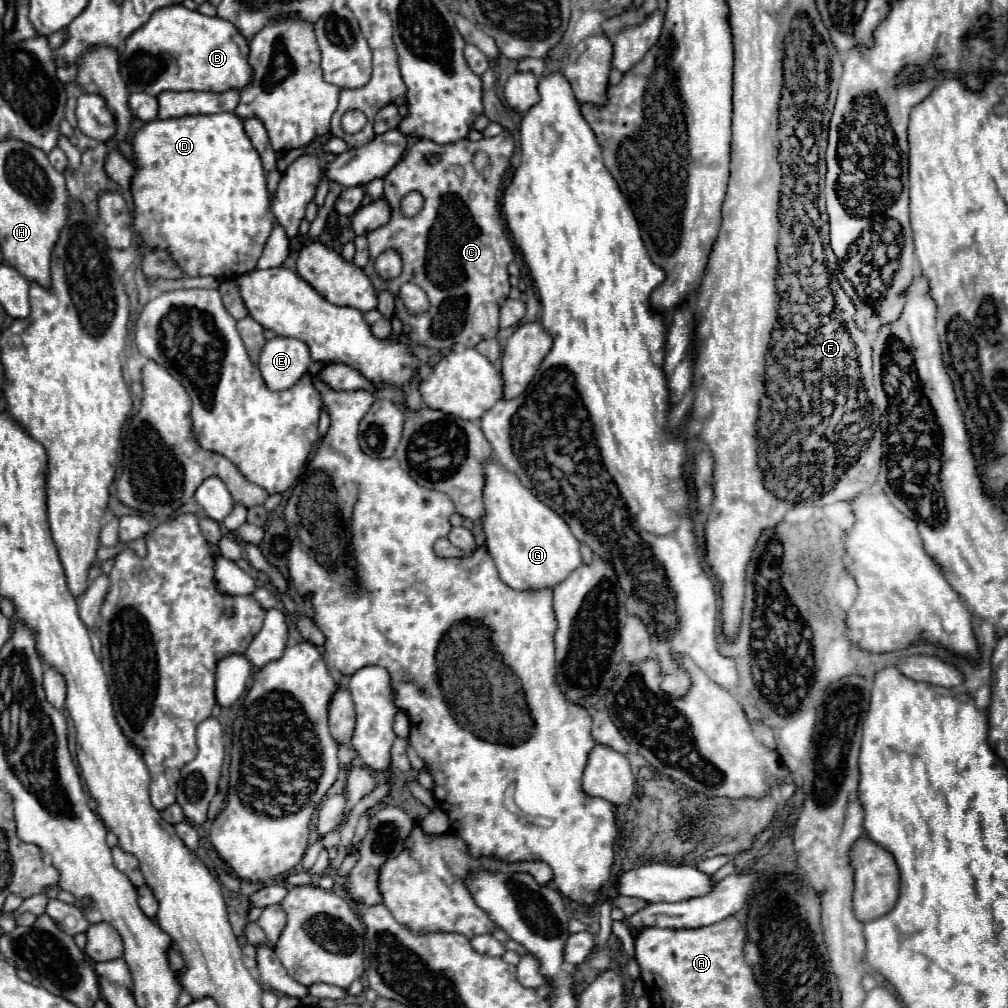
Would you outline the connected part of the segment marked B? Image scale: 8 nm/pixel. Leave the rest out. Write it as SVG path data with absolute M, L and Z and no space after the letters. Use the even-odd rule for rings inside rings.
M181 4L159 8L145 26L131 34L119 64L129 92L147 92L151 96L165 90L243 90L253 84L247 38L229 20L205 16Z

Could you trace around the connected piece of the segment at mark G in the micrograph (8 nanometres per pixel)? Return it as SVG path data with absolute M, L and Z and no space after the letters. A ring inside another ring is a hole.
M487 462L487 484L483 490L485 518L483 530L487 536L487 552L493 556L499 578L521 592L553 590L577 566L583 564L579 542L571 534L567 522L537 500L515 474L501 468L497 462Z

